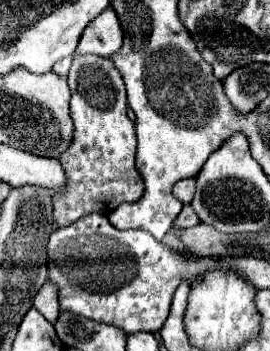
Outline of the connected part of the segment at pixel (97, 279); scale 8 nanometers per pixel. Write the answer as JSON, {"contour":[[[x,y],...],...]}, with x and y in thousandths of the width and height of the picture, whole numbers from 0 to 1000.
{"contour":[[[333,610],[333,615],[311,615],[296,621],[289,632],[244,644],[244,650],[222,650],[207,655],[185,684],[178,684],[178,792],[200,798],[215,809],[215,832],[222,832],[222,877],[230,883],[252,883],[252,889],[274,889],[274,895],[296,895],[311,906],[333,906],[333,912],[370,912],[370,917],[393,917],[393,923],[422,923],[437,934],[452,934],[467,952],[496,952],[496,946],[585,946],[607,923],[607,912],[622,906],[622,889],[630,889],[630,866],[637,866],[637,838],[644,826],[659,821],[667,803],[689,803],[704,809],[719,798],[719,786],[733,786],[733,775],[756,775],[770,758],[793,752],[793,735],[704,735],[696,746],[681,746],[681,735],[637,712],[622,712],[615,701],[600,701],[600,689],[570,684],[548,661],[526,661],[526,655],[467,655],[467,661],[444,661],[430,655],[393,615],[378,610]]]}

